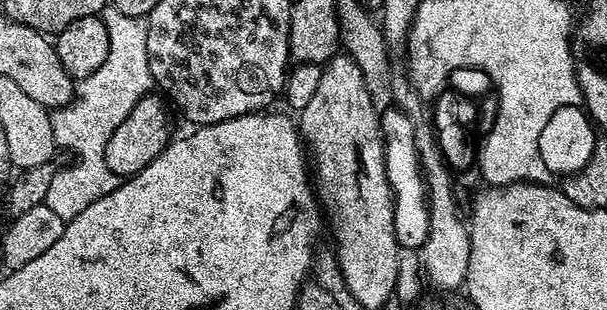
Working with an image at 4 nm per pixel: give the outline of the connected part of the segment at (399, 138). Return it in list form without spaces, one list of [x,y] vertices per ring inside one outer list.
[[[389,105],[385,108],[387,108],[385,111],[380,112],[379,128],[382,131],[386,179],[390,183],[394,203],[395,242],[402,250],[417,251],[423,247],[425,239],[428,238],[429,202],[415,149],[415,121],[396,106]]]

